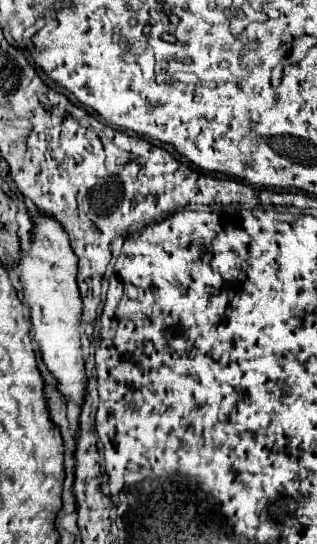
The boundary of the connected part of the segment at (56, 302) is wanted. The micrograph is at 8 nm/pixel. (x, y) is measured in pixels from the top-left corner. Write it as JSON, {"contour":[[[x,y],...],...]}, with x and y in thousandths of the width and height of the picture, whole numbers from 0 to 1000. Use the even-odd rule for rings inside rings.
{"contour":[[[132,392],[101,399],[107,436],[95,465],[69,465],[57,487],[63,517],[76,524],[76,542],[95,553],[95,583],[107,597],[107,627],[132,649],[145,678],[177,697],[177,719],[208,741],[233,737],[246,748],[265,741],[265,722],[278,715],[284,693],[265,678],[259,642],[252,642],[252,583],[259,583],[259,550],[240,520],[240,469],[221,454],[215,432],[189,414]]]}

